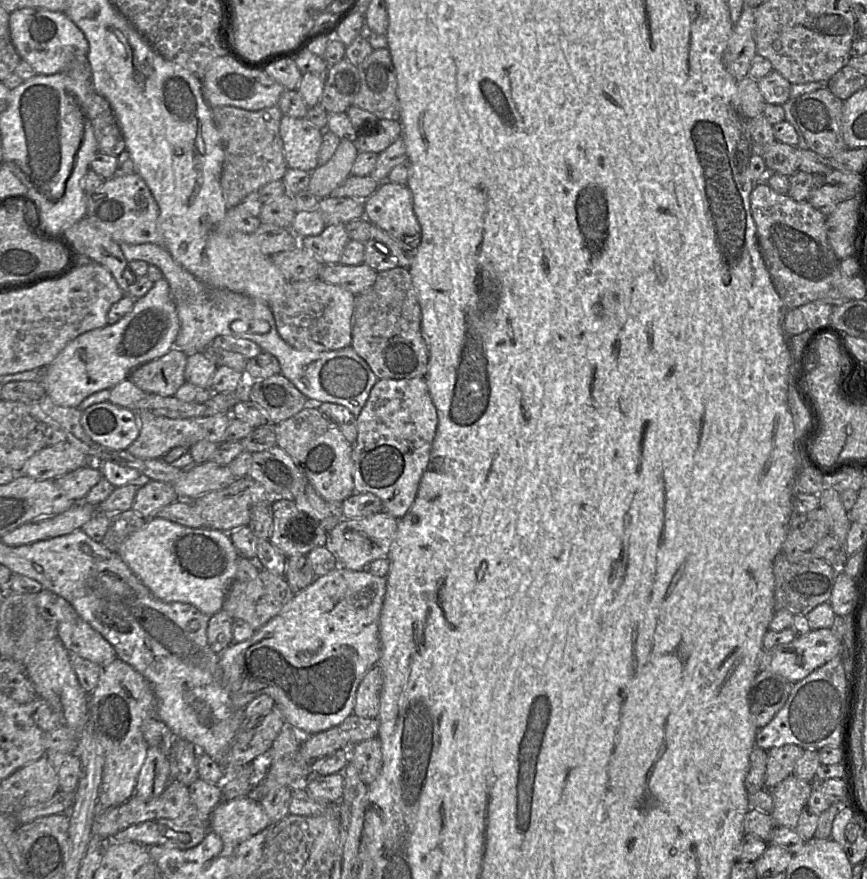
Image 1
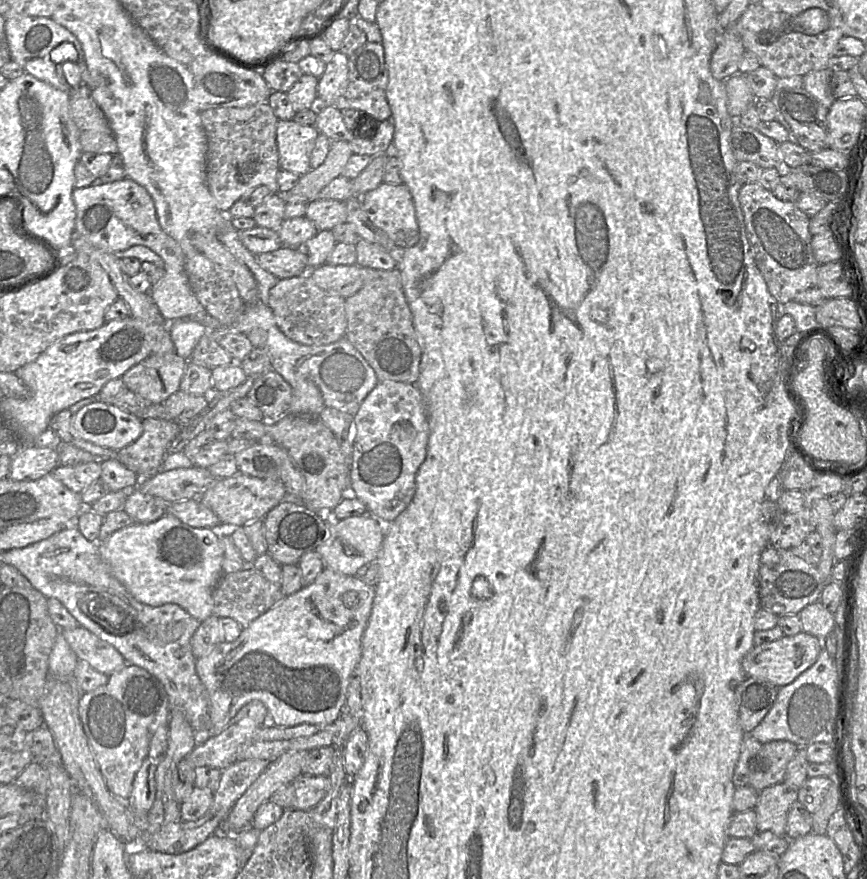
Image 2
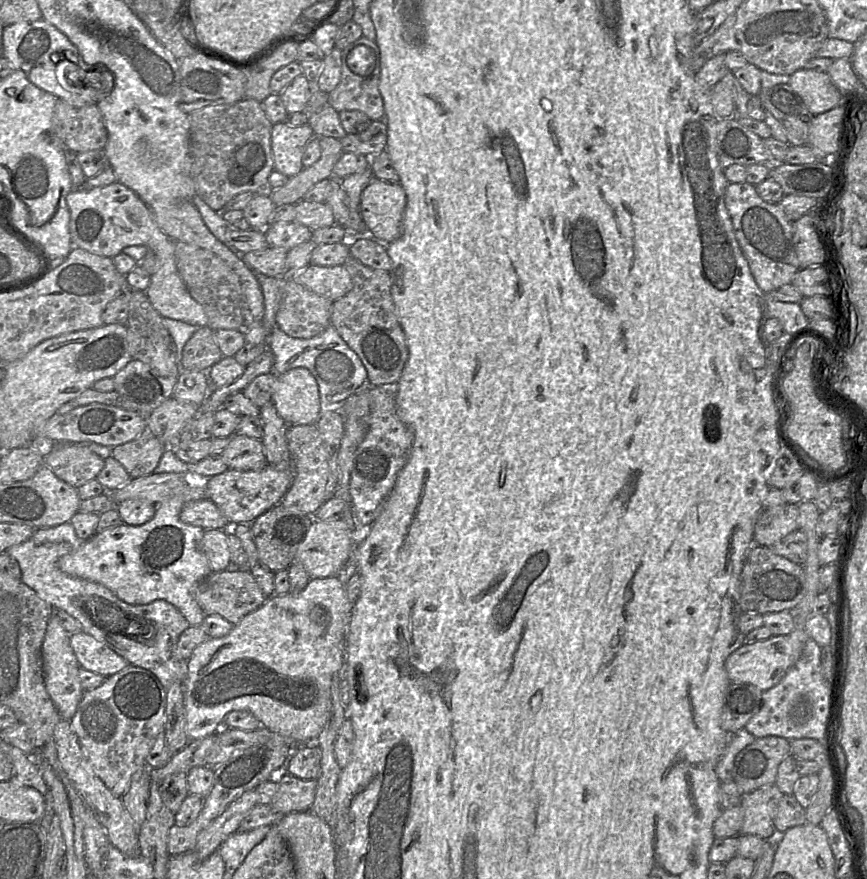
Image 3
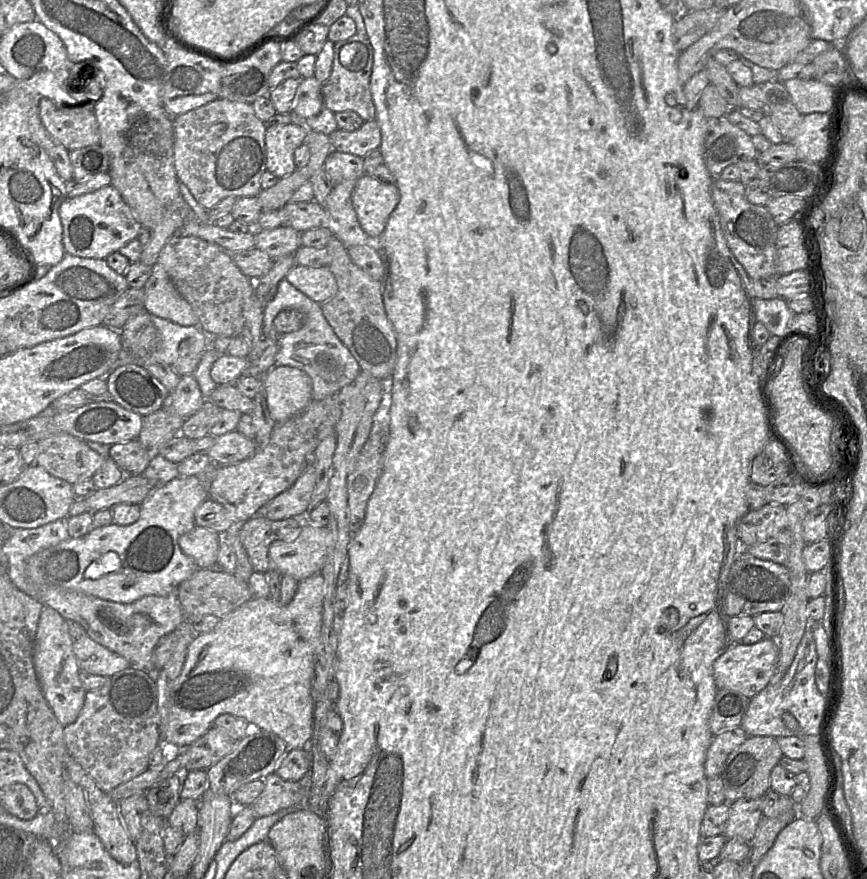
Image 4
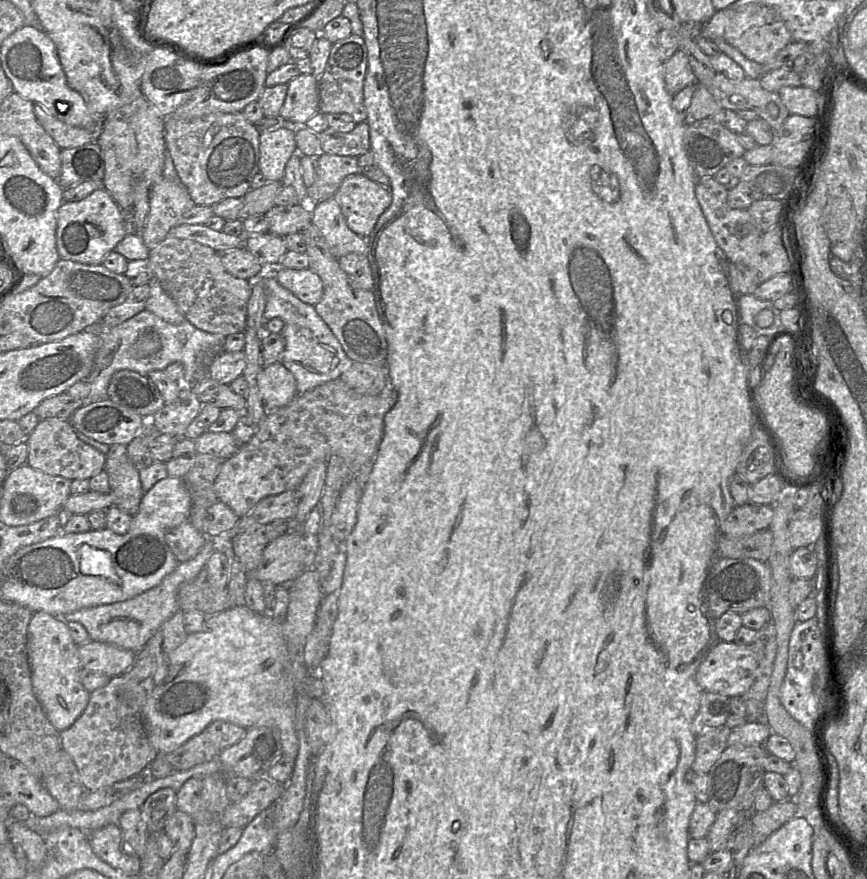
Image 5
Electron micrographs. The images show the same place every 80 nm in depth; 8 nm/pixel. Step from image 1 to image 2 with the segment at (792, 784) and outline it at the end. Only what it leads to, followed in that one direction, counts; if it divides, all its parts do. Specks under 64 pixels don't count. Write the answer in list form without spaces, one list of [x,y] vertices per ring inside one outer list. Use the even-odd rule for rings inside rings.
[[[778,783],[759,792],[754,811],[758,832],[770,831],[786,836],[787,816],[791,805],[798,800],[798,790]]]

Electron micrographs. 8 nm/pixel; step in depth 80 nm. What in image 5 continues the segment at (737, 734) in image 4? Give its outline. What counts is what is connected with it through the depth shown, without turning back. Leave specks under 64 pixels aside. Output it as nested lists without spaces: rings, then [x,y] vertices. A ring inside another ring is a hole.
[[[722,726],[696,736],[695,759],[691,771],[706,775],[724,750],[729,747],[731,729]]]

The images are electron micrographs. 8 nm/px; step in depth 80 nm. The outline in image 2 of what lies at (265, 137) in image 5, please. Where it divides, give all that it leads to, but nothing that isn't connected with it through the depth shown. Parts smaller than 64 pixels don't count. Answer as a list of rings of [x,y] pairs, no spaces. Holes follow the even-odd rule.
[[[279,120],[276,142],[280,169],[299,176],[311,170],[310,154],[319,131],[314,125],[302,125],[293,120]]]

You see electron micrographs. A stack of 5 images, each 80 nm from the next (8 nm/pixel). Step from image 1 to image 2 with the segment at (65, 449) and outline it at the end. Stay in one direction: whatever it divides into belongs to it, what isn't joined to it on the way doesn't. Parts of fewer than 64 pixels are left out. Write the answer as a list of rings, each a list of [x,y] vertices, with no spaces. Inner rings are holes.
[[[25,446],[12,457],[8,478],[36,480],[52,472],[58,465],[59,456],[55,448]]]

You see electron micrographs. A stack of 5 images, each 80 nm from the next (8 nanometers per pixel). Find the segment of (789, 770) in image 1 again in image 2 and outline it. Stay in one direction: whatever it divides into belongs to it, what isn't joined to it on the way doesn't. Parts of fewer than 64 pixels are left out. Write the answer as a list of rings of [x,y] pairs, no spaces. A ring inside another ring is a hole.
[[[785,740],[763,743],[748,762],[748,785],[761,791],[784,783],[787,765],[799,750],[794,743]]]

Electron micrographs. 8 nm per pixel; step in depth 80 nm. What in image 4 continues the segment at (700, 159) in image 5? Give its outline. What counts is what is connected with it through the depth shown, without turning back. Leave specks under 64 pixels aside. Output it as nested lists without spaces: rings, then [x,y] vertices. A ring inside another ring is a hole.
[[[725,117],[708,118],[703,157],[713,178],[719,178],[725,167],[739,161],[756,160],[757,155],[750,135]]]

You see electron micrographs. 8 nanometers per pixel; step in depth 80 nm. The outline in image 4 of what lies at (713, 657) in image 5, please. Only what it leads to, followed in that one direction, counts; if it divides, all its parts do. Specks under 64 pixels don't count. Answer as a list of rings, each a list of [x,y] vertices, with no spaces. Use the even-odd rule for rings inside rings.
[[[764,638],[755,644],[735,643],[713,663],[713,676],[718,690],[729,689],[752,698],[770,683],[778,657],[776,639]]]

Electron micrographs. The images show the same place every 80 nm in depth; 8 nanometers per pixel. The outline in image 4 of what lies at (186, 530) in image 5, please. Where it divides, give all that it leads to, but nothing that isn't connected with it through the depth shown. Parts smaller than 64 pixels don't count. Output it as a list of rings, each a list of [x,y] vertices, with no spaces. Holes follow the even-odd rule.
[[[194,526],[178,540],[182,552],[190,557],[197,569],[217,567],[220,535],[207,528]]]

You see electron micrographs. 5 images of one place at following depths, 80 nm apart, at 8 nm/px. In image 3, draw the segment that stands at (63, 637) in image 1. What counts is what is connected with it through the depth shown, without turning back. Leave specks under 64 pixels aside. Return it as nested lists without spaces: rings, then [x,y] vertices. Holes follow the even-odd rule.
[[[81,631],[70,635],[70,644],[80,668],[109,677],[129,663],[105,643]]]

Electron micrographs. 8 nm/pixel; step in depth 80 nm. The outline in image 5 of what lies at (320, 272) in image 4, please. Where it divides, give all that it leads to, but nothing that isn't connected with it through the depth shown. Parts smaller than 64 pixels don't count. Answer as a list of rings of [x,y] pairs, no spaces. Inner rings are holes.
[[[271,268],[271,275],[301,301],[315,306],[323,296],[323,283],[311,269]]]

